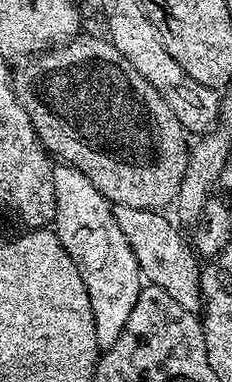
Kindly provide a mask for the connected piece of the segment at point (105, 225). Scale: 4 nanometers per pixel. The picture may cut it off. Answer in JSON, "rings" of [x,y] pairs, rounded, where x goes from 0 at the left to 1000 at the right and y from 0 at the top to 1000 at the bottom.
{"rings":[[[250,421],[228,429],[228,442],[224,495],[241,505],[241,568],[224,602],[250,613],[259,641],[276,641],[293,673],[310,673],[362,736],[362,757],[379,757],[379,788],[397,788],[397,840],[414,840],[422,916],[474,919],[483,903],[500,903],[517,872],[534,872],[534,851],[552,851],[552,827],[569,822],[586,777],[621,749],[621,723],[595,699],[569,641],[552,641],[552,620],[534,620],[517,589],[500,589],[491,542],[457,524],[448,505],[431,505],[431,495],[414,495],[414,484],[397,484],[397,474],[379,474],[379,463],[362,463],[362,453],[310,432]]]}

